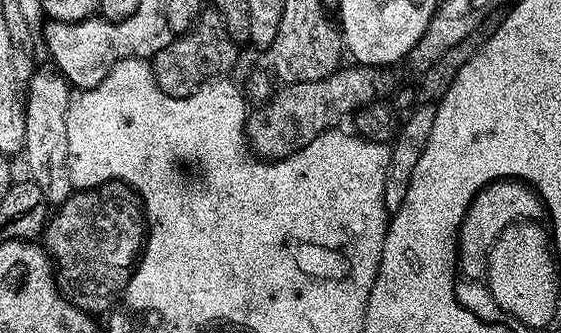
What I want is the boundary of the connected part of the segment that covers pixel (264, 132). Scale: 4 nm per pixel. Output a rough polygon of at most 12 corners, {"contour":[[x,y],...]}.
{"contour":[[346,64],[275,89],[245,119],[262,160],[292,156],[398,86]]}

